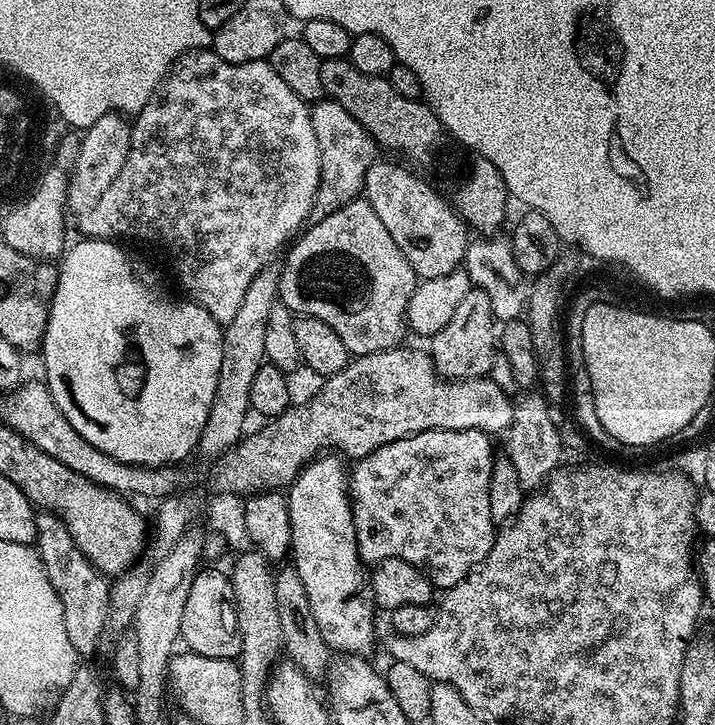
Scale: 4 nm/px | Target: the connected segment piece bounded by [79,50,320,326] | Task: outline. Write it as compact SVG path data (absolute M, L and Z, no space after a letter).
M189 50L183 56L179 56L176 63L173 64L171 70L164 78L164 83L157 88L156 92L146 102L146 106L141 112L135 113L134 123L132 124L132 141L130 142L130 150L126 162L122 166L122 170L118 174L118 178L114 178L114 182L106 190L106 194L102 194L102 198L98 198L98 202L94 202L94 206L88 212L83 213L79 217L80 228L85 237L93 240L115 240L117 242L128 242L124 240L137 240L140 244L153 244L158 251L164 252L166 259L172 263L172 268L176 271L176 280L184 287L183 295L187 299L193 300L198 306L202 306L202 310L206 310L206 314L210 314L210 318L214 318L222 326L230 323L234 318L234 314L238 312L238 306L242 304L242 294L246 294L246 290L250 286L250 282L254 282L257 276L265 266L271 265L272 255L283 249L305 227L306 221L309 219L308 211L313 211L316 203L316 191L320 188L320 151L318 150L318 138L314 138L314 126L312 125L312 114L309 105L302 99L298 98L298 94L294 94L294 90L290 90L290 86L286 86L286 82L282 82L282 78L278 78L278 70L274 70L267 59L262 60L242 60L231 64L223 60L215 50Z

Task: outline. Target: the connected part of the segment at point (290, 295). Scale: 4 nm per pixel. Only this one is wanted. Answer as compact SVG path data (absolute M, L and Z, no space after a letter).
M366 198L351 200L329 216L320 216L317 221L317 224L309 223L291 241L287 249L288 257L284 265L279 265L279 303L287 306L296 316L309 316L318 318L318 322L326 322L326 326L342 338L342 346L346 346L353 357L401 347L405 343L410 294L418 283L416 272L410 262L406 262L406 254L398 250L398 242L390 238L390 230L386 230L382 218L378 218L374 206L370 206Z

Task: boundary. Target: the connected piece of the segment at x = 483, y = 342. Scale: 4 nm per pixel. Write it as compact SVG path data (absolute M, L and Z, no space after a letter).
M469 287L446 326L430 337L430 355L436 371L446 380L488 376L492 370L492 359L498 354L498 332L495 327L492 329L492 324L494 317L490 310L490 298L486 298L481 288Z

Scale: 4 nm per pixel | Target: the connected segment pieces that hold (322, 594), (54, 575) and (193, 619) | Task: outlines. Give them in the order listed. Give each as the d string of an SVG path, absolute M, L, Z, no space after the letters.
M321 454L302 469L287 489L288 517L292 535L290 560L298 570L298 578L302 578L302 586L306 586L306 598L310 601L314 622L318 622L318 630L322 630L322 638L328 643L329 649L336 654L360 658L368 654L364 652L372 648L376 624L372 621L373 601L366 595L366 565L357 552L352 507L346 485L348 476L346 464L344 468L343 462L345 463L339 455Z
M52 515L50 528L44 530L42 540L36 540L34 547L46 570L46 578L50 578L50 586L54 586L54 594L58 594L58 602L62 602L62 622L66 622L66 638L70 638L70 646L74 646L77 657L92 658L88 656L99 650L100 636L105 635L104 623L110 599L109 577L80 553L66 522L59 516Z
M197 571L194 582L190 586L190 594L186 598L186 610L182 610L182 626L180 640L187 651L206 658L222 658L236 660L240 655L242 638L236 625L236 604L232 601L232 582L227 575L220 572Z

